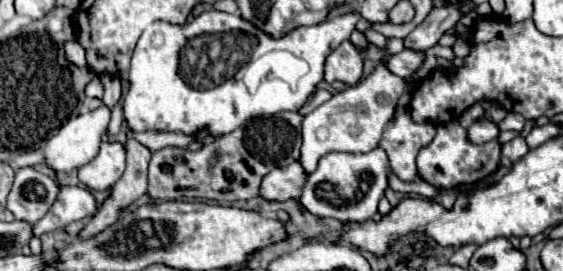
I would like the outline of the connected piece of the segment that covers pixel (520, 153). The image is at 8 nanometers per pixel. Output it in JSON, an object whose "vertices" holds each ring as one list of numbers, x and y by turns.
{"vertices":[[514,137,512,141,502,145,502,153,500,153,500,165,510,167,514,161,522,159,528,153,528,145,522,137]]}

